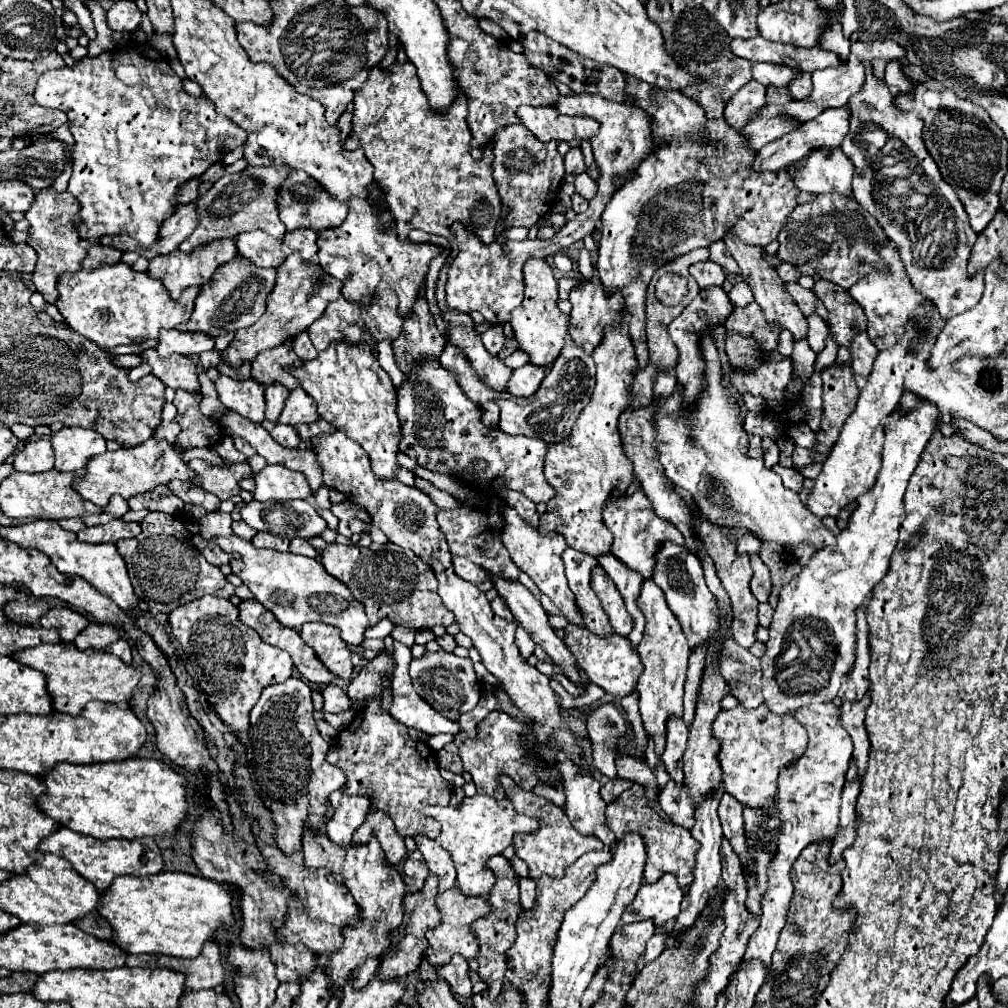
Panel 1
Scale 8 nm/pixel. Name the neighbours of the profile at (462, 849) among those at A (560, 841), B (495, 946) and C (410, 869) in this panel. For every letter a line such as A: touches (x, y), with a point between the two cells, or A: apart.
A: touches (524, 815)
B: touches (492, 871)
C: apart

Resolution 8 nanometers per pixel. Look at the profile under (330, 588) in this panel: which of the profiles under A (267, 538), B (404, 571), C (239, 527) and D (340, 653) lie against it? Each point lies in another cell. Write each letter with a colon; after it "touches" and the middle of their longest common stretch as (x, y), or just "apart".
A: touches (267, 547)
B: touches (347, 588)
C: touches (241, 538)
D: touches (326, 623)

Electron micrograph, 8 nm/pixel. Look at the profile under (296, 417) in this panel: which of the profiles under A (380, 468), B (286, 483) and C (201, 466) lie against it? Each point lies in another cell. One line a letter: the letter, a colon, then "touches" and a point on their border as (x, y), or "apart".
A: touches (311, 400)
B: apart
C: apart

